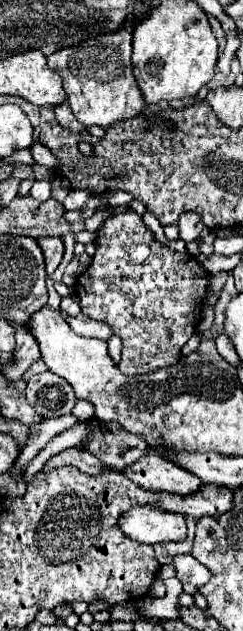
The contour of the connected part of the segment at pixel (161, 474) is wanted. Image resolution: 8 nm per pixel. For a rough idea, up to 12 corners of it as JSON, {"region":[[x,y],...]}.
{"region":[[157,454],[125,468],[145,490],[185,496],[201,480]]}

